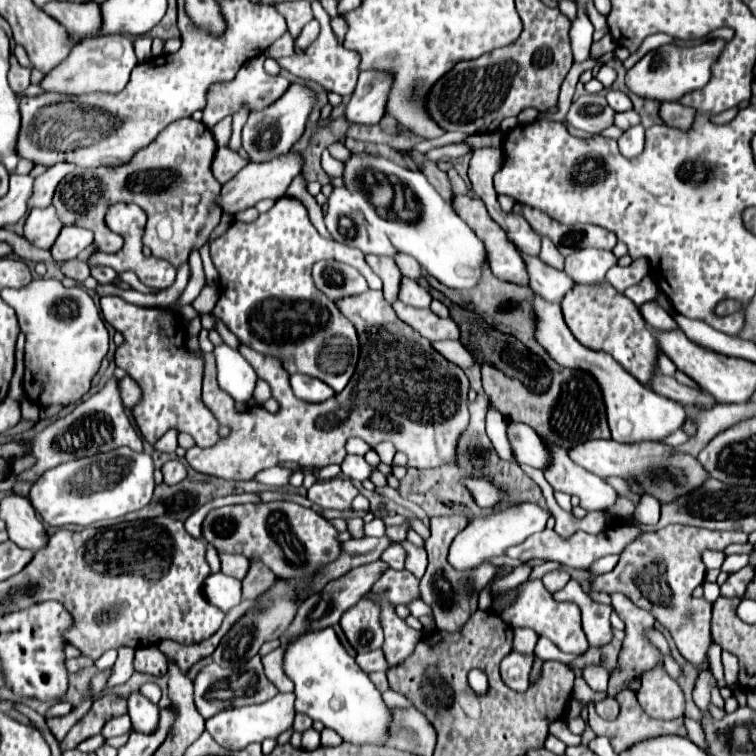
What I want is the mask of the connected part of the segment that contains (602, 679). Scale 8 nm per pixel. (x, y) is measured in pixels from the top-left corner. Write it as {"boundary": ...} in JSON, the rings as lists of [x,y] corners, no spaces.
{"boundary":[[[590,664],[584,668],[584,680],[594,692],[606,692],[608,690],[608,678],[610,672],[602,664]]]}

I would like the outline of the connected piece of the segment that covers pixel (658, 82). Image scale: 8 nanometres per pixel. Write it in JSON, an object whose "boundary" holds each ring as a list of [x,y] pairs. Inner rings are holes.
{"boundary":[[[716,38],[702,42],[698,46],[676,46],[676,44],[666,44],[656,50],[650,50],[636,66],[632,66],[626,74],[626,86],[636,92],[638,96],[644,98],[654,98],[654,100],[680,100],[682,96],[706,86],[712,78],[712,66],[718,62],[720,54],[724,52],[726,40]]]}

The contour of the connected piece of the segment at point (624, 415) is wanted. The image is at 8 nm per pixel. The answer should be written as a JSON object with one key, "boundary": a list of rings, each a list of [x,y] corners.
{"boundary":[[[536,296],[536,316],[540,316],[536,338],[550,352],[550,356],[560,366],[588,370],[600,382],[604,390],[604,402],[606,402],[606,414],[608,414],[612,440],[622,442],[622,444],[634,444],[634,442],[644,442],[644,440],[654,442],[654,440],[664,440],[666,436],[670,436],[672,432],[684,426],[688,414],[680,402],[668,400],[666,396],[660,396],[652,388],[646,388],[644,384],[640,384],[630,372],[624,370],[624,366],[612,360],[612,356],[582,346],[572,336],[570,328],[566,326],[560,306],[544,302],[540,296]]]}

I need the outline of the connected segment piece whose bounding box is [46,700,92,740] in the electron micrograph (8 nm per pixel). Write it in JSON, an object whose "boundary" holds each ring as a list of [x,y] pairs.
{"boundary":[[[86,700],[86,702],[80,702],[78,706],[74,706],[72,708],[72,712],[70,714],[66,714],[66,716],[54,716],[54,718],[48,718],[46,720],[46,726],[50,728],[50,732],[56,736],[56,740],[62,740],[66,734],[68,734],[68,730],[90,710],[90,706],[92,706],[92,702],[90,700]]]}

